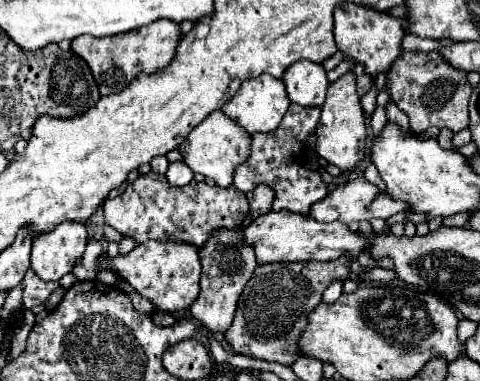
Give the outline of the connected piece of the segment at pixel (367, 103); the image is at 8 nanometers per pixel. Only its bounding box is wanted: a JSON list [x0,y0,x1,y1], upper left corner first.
[360,77,378,115]

